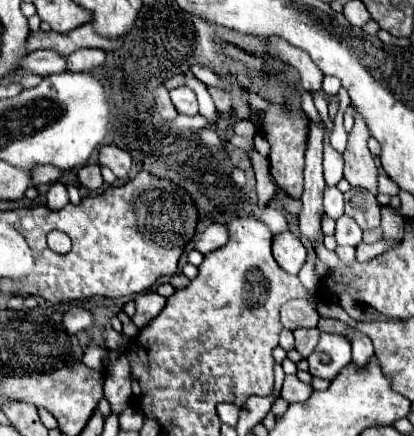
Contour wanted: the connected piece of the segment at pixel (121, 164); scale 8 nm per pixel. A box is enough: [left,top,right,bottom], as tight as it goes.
[99,146,131,178]

